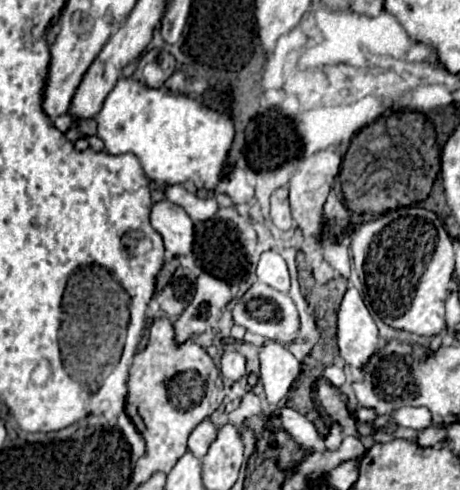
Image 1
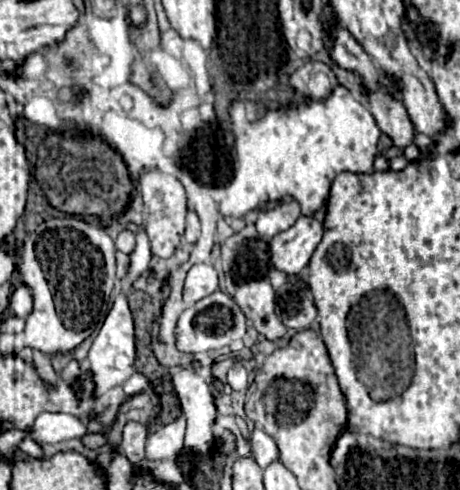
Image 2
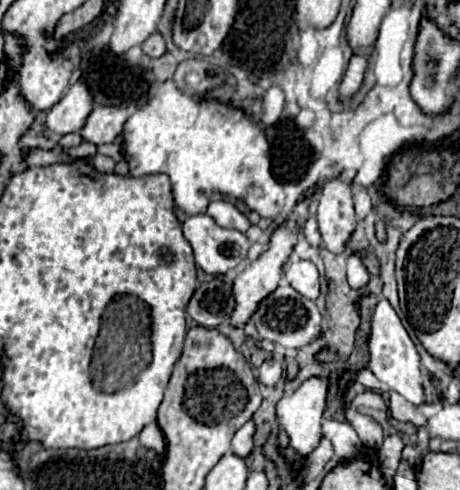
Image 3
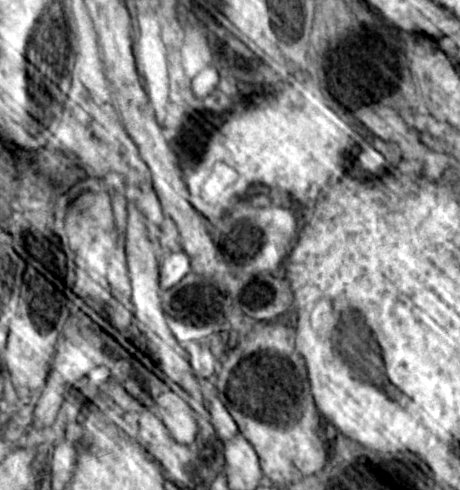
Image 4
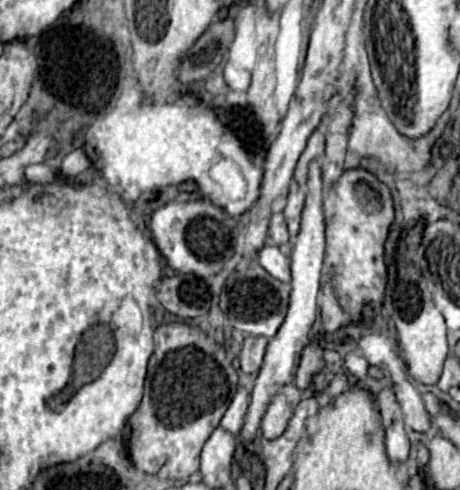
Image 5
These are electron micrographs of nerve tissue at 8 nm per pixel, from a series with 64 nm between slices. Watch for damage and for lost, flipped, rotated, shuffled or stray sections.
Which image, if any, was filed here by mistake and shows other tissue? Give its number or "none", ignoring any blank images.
none

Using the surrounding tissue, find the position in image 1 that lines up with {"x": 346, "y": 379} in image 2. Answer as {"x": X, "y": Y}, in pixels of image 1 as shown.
{"x": 123, "y": 365}

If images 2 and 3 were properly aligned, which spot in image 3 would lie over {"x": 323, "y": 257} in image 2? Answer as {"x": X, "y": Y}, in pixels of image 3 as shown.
{"x": 183, "y": 253}

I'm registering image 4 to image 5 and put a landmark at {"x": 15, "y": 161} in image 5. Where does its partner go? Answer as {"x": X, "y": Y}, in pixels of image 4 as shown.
{"x": 430, "y": 156}

